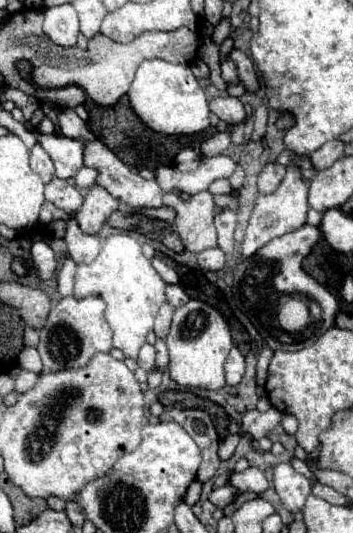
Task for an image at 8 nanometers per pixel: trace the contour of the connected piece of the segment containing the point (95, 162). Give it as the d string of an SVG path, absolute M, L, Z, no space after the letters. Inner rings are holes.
M86 140L86 152L84 152L84 166L88 168L98 168L98 180L96 184L106 188L114 198L122 200L124 204L128 204L130 208L138 208L138 206L146 206L146 208L158 208L162 206L162 188L158 188L158 182L154 180L144 180L140 174L132 172L110 148L106 148L100 140Z

